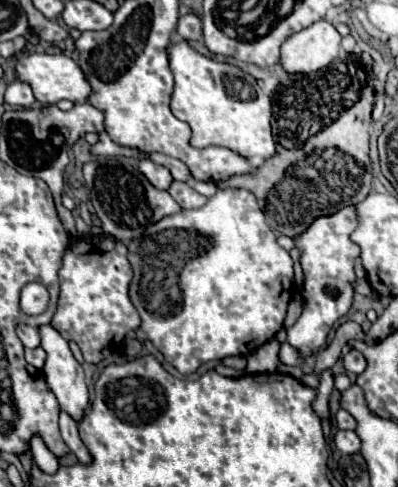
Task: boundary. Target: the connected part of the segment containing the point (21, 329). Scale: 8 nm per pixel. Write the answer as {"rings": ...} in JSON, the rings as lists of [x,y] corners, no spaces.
{"rings":[[[19,324],[17,326],[17,336],[19,340],[23,342],[25,348],[37,348],[41,344],[41,338],[39,338],[39,330],[33,328],[33,326],[27,326],[27,324]]]}

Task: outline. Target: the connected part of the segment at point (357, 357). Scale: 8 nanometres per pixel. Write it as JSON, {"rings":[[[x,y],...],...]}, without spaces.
{"rings":[[[351,350],[351,354],[343,356],[343,362],[345,362],[345,370],[347,372],[355,372],[355,374],[361,374],[365,368],[367,368],[367,360],[361,352],[357,350]]]}

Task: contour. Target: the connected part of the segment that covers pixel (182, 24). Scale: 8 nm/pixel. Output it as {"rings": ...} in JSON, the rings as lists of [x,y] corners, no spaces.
{"rings":[[[189,12],[189,14],[179,18],[177,32],[185,40],[201,40],[203,38],[203,22],[201,22],[201,18],[197,14]]]}

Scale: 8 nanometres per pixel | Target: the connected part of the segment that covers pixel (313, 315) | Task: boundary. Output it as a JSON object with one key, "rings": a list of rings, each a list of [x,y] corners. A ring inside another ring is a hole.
{"rings":[[[343,208],[333,216],[317,218],[303,236],[295,240],[297,248],[303,250],[301,266],[305,272],[305,290],[303,290],[303,314],[299,320],[287,328],[287,342],[303,356],[309,358],[317,352],[331,330],[331,324],[347,314],[353,300],[353,260],[359,256],[359,248],[349,240],[349,234],[357,226],[355,208]]]}

